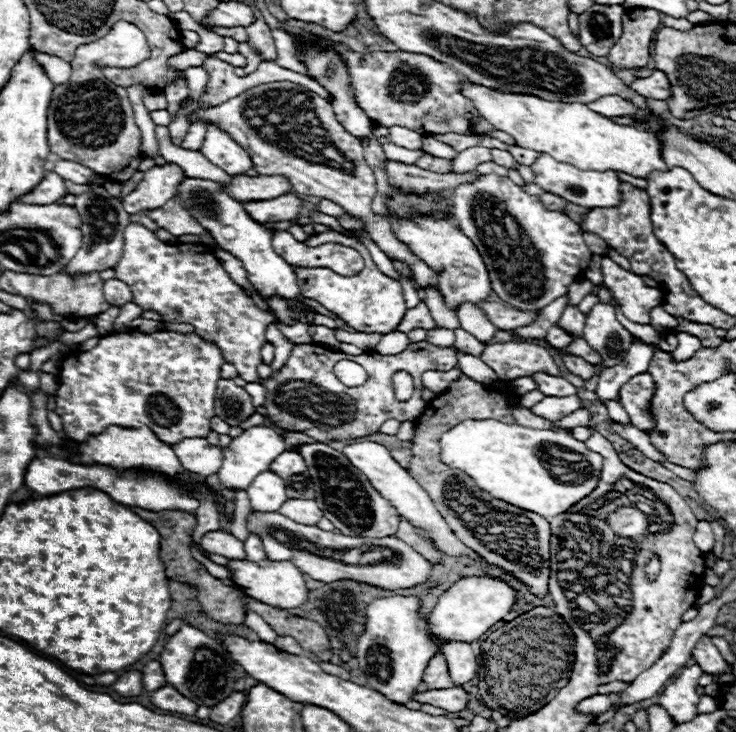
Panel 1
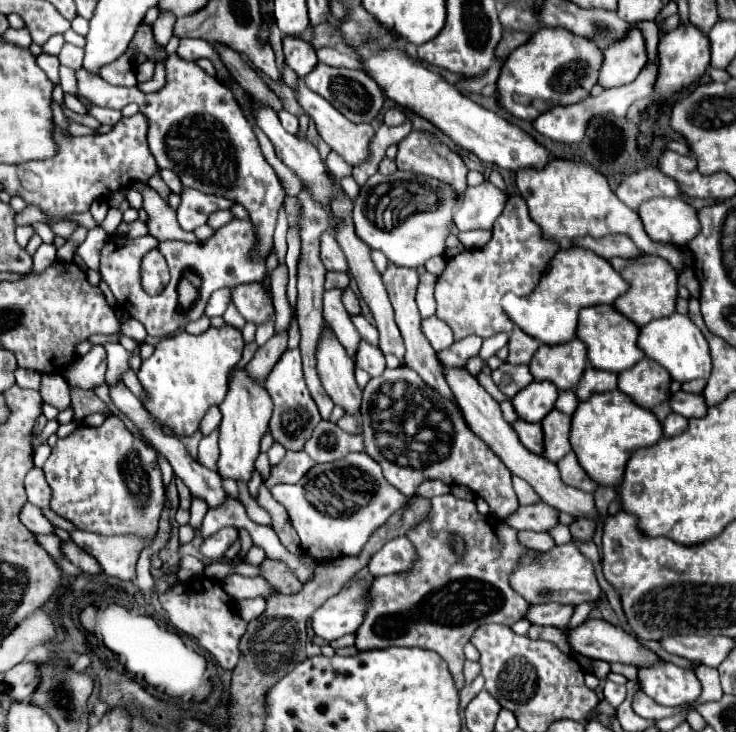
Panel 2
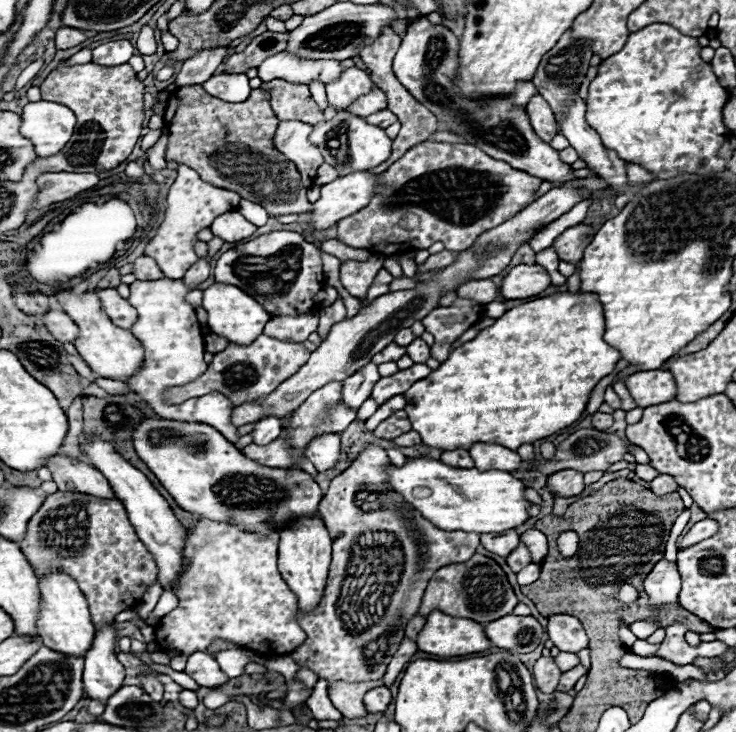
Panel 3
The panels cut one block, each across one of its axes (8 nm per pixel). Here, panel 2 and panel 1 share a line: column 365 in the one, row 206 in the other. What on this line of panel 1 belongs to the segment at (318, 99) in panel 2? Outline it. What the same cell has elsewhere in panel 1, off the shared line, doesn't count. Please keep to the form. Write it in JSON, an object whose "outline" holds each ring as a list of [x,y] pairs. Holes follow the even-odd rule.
{"outline":[[[176,164],[154,166],[144,172],[142,182],[128,196],[122,198],[124,210],[128,214],[138,214],[144,210],[156,210],[176,196],[176,186],[182,180],[182,170]]]}

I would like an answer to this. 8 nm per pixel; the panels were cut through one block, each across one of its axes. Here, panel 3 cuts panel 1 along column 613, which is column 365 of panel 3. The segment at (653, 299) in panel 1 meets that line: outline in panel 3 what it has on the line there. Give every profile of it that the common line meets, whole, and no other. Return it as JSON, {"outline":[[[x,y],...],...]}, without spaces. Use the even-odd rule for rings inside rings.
{"outline":[[[370,256],[366,262],[358,262],[358,260],[348,260],[340,264],[340,282],[346,288],[346,292],[350,296],[366,296],[374,274],[378,274],[378,270],[382,268],[386,256]]]}

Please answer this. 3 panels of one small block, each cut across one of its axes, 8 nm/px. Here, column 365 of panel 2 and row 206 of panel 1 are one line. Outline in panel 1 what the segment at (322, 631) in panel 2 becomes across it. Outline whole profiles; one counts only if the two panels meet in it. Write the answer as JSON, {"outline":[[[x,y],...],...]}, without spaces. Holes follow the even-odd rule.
{"outline":[[[540,154],[540,158],[532,164],[534,170],[534,182],[538,186],[542,186],[548,192],[556,192],[556,196],[562,196],[564,200],[584,206],[584,208],[612,208],[616,204],[622,202],[622,194],[620,194],[620,178],[616,176],[616,172],[606,170],[606,172],[598,172],[598,170],[580,170],[572,164],[566,162],[558,162],[548,154]]]}

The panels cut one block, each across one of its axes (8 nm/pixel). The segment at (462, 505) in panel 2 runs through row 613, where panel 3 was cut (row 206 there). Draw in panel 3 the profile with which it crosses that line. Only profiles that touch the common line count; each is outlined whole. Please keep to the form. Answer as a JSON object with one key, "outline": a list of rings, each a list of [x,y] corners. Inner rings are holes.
{"outline":[[[422,142],[402,160],[394,162],[382,176],[382,188],[372,202],[338,222],[338,240],[392,256],[412,248],[424,250],[434,242],[444,242],[446,250],[462,250],[486,230],[510,220],[526,204],[532,204],[542,184],[536,176],[514,170],[502,160],[494,160],[472,144]]]}

